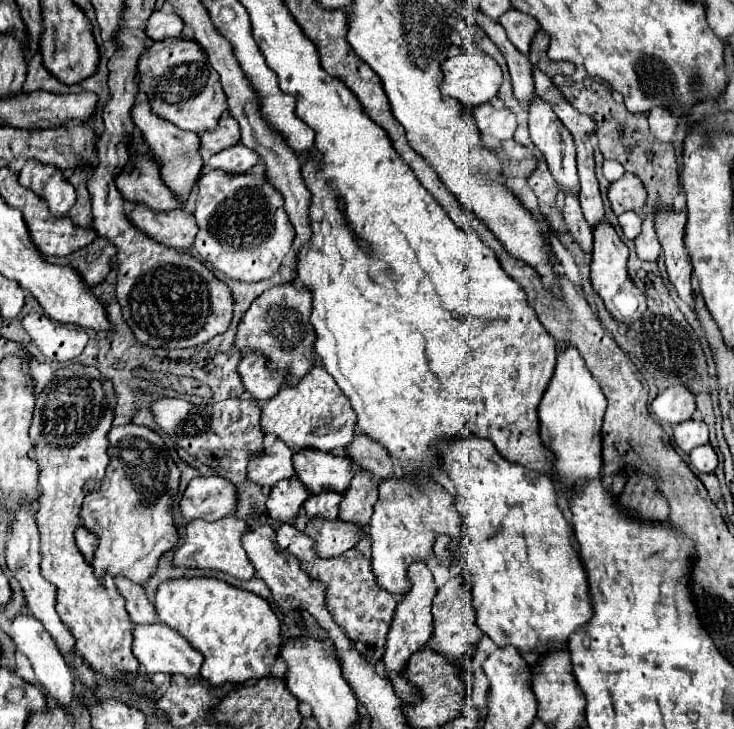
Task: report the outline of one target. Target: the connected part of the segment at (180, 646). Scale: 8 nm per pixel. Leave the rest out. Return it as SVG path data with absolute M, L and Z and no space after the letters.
M152 623L152 625L134 625L134 643L132 643L132 651L142 667L142 671L146 675L152 675L152 673L170 673L170 675L176 675L176 673L182 673L186 677L192 677L192 675L198 675L200 671L200 665L202 665L202 655L190 647L190 643L174 629L166 627L164 623Z

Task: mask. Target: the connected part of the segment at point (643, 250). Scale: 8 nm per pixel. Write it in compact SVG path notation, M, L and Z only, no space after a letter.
M642 215L642 217L644 217L642 231L634 239L636 251L638 251L640 259L644 259L644 261L656 261L658 255L660 255L660 251L662 251L662 245L658 241L656 231L654 231L654 217L652 215Z

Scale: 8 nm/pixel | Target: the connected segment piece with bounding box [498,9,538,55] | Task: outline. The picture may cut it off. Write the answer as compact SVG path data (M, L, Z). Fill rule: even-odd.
M510 9L506 15L502 15L502 19L498 19L500 25L506 29L508 39L512 41L512 45L522 53L528 55L530 49L530 41L538 29L538 23L534 17L520 13L516 9Z

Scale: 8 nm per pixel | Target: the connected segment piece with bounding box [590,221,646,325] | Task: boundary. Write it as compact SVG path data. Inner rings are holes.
M602 221L594 227L594 251L592 251L590 269L592 269L590 279L592 279L592 285L594 285L596 293L602 297L606 309L610 311L610 315L618 323L628 325L628 323L638 321L644 315L646 295L642 295L642 291L634 285L634 281L630 281L630 275L628 275L628 247L622 243L622 239L614 231L614 227L606 221Z

